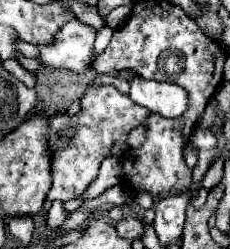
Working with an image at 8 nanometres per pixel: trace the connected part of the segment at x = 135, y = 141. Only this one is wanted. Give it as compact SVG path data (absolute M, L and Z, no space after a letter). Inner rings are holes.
M138 126L128 134L126 144L128 144L128 148L138 148L144 142L144 138L146 138L146 130L144 130L144 126Z

